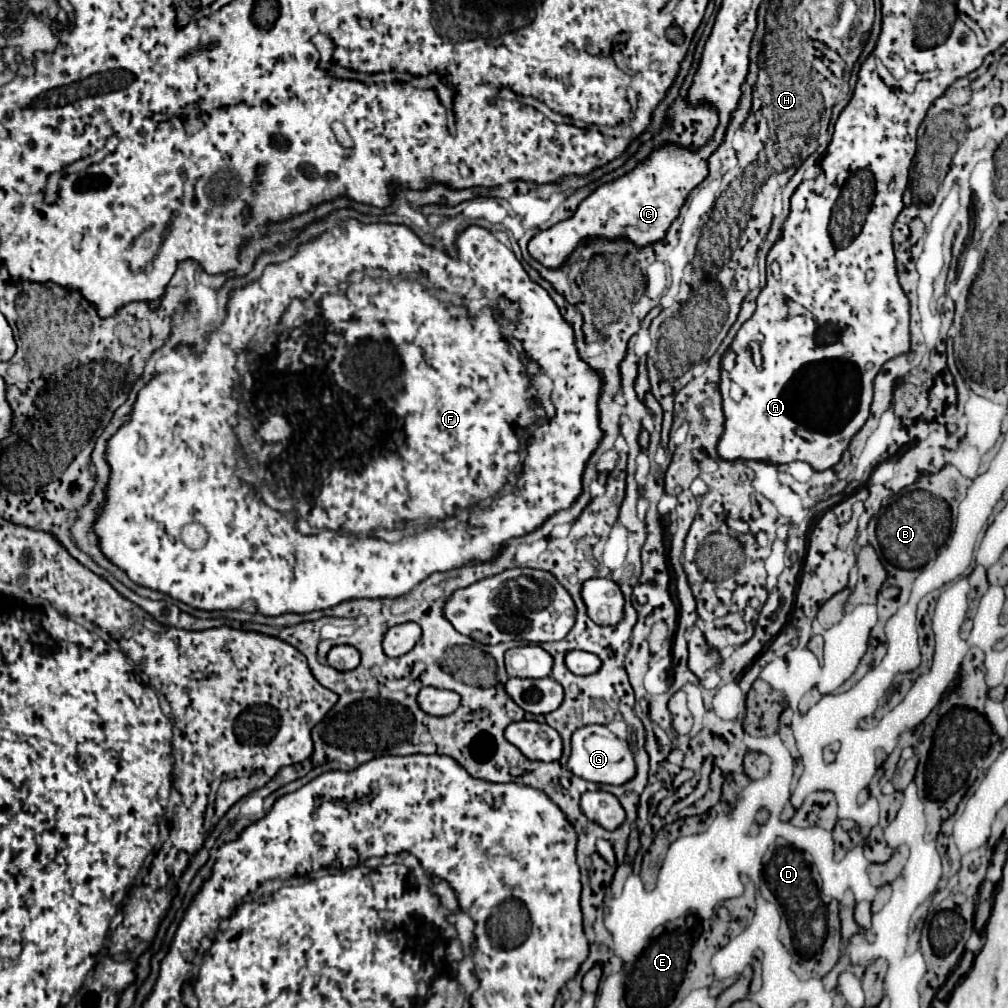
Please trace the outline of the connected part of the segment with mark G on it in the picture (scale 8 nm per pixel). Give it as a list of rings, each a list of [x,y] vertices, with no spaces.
[[[583,726],[575,730],[571,738],[571,756],[569,756],[567,768],[583,780],[613,784],[613,786],[621,786],[629,782],[637,772],[627,740],[619,740],[613,732],[609,732],[607,726]]]

